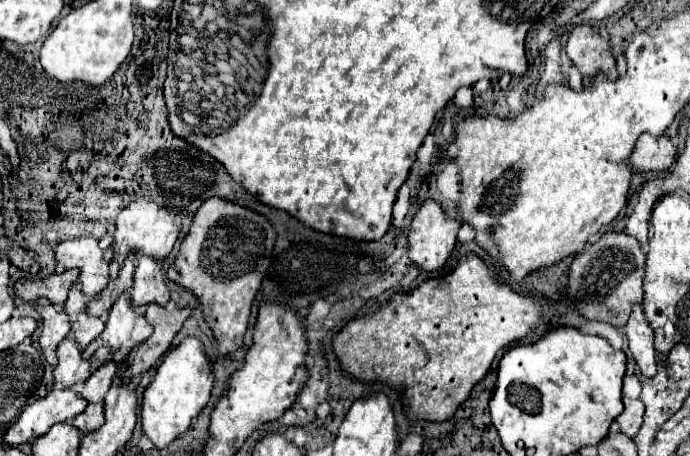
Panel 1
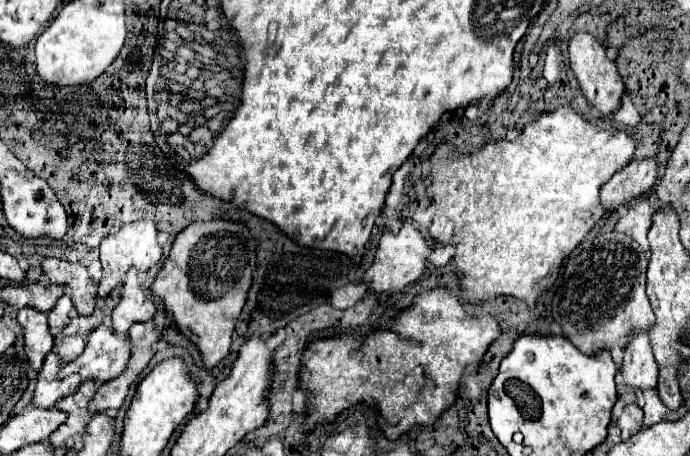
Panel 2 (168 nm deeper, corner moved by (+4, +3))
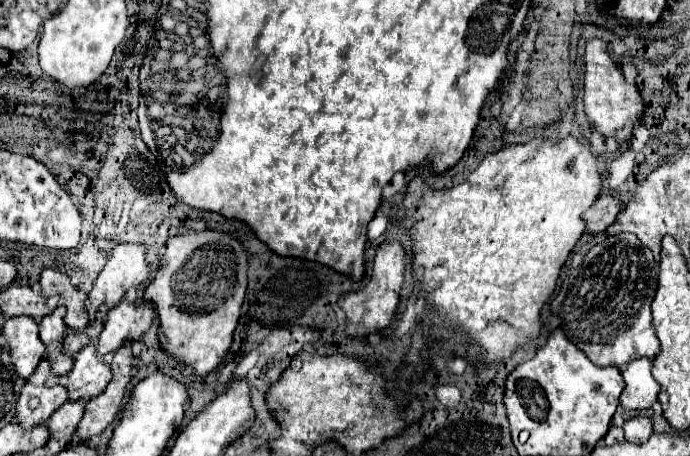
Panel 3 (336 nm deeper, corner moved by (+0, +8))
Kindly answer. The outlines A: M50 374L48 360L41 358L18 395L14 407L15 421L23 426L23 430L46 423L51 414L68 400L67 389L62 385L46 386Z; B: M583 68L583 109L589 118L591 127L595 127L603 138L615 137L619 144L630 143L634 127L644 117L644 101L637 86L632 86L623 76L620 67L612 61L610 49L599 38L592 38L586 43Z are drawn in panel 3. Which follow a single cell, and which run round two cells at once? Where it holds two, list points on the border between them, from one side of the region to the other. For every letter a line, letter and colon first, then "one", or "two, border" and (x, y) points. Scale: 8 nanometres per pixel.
A: one
B: one

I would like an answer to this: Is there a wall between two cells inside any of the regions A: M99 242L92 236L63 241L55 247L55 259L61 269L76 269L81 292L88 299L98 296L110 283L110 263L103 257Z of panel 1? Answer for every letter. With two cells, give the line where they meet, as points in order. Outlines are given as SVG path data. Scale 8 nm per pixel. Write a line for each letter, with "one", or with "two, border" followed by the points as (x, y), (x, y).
A: one

